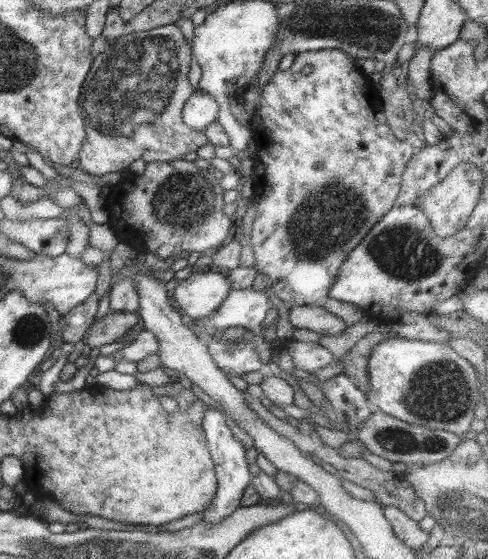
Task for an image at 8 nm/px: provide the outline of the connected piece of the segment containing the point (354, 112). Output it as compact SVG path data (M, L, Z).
M322 49L296 54L289 69L282 72L275 71L274 76L268 80L268 84L262 88L259 101L251 123L255 144L253 175L251 178L254 200L257 201L255 218L249 233L249 244L255 259L253 267L259 273L267 275L270 279L269 286L274 290L276 297L281 299L286 306L298 307L306 304L316 304L320 297L327 295L332 282L336 280L337 269L348 255L348 252L364 237L364 233L392 207L393 201L400 190L403 169L412 153L418 152L424 143L416 129L409 129L402 140L393 136L384 118L378 91L372 86L370 76L356 68L352 59L342 51L338 51L338 49Z

